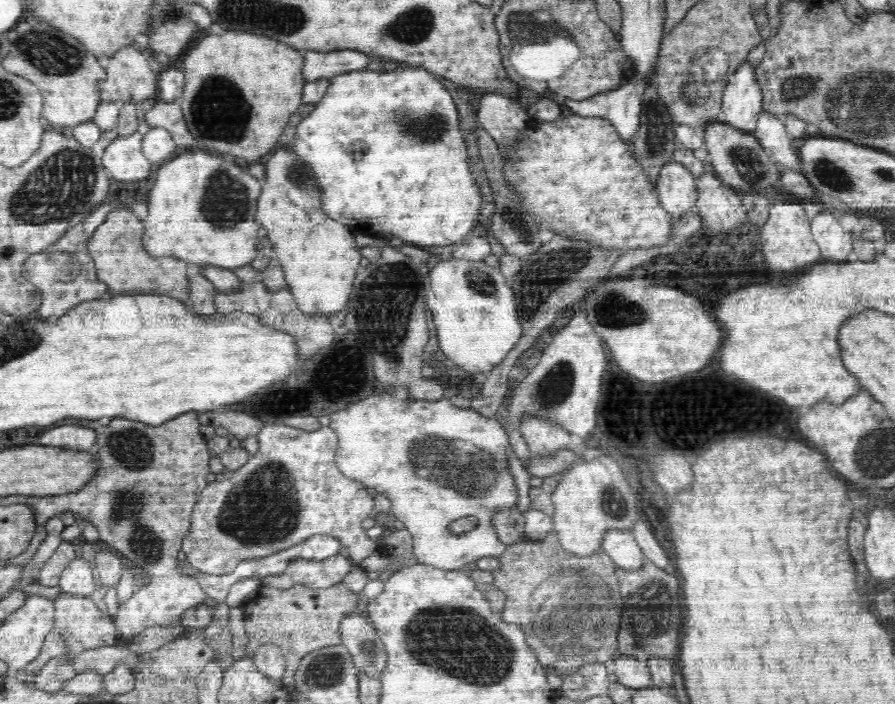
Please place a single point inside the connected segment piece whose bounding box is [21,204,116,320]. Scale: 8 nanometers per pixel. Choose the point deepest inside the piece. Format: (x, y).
(64, 273)

